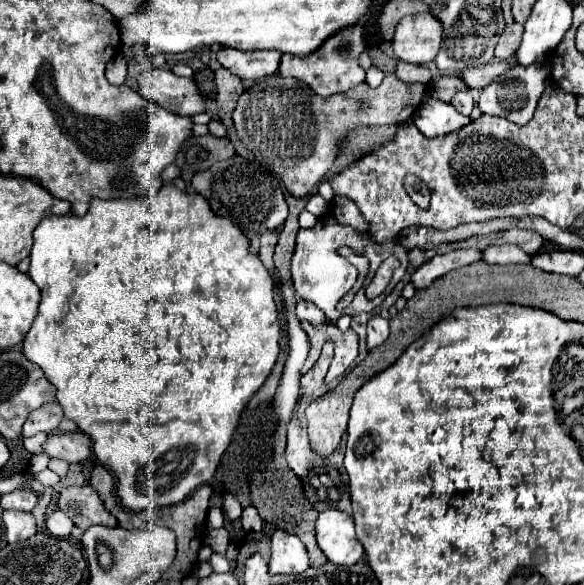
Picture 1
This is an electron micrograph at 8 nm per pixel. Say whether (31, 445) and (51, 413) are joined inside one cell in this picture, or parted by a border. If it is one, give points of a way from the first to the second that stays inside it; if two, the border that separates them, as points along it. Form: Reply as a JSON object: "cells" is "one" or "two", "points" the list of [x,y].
{"cells":"two","points":[[22,438],[30,437],[31,435],[36,435],[37,433],[42,432],[47,434]]}

